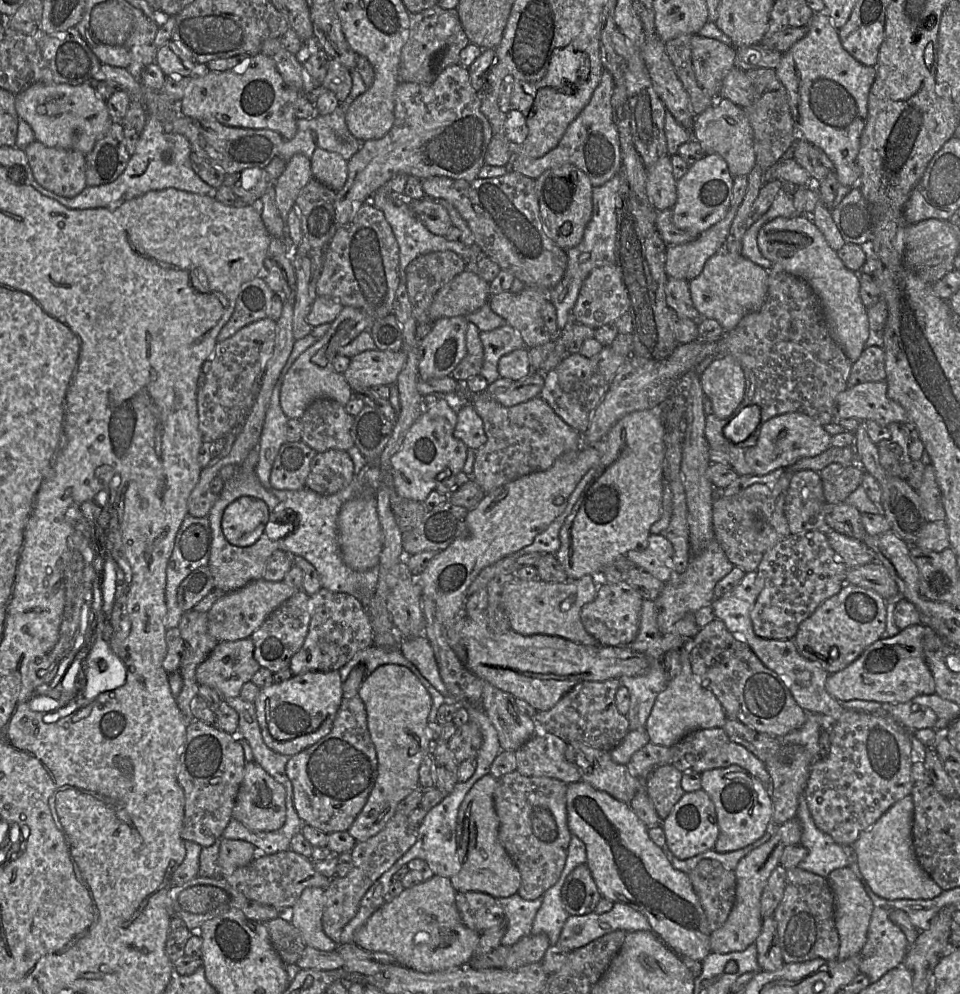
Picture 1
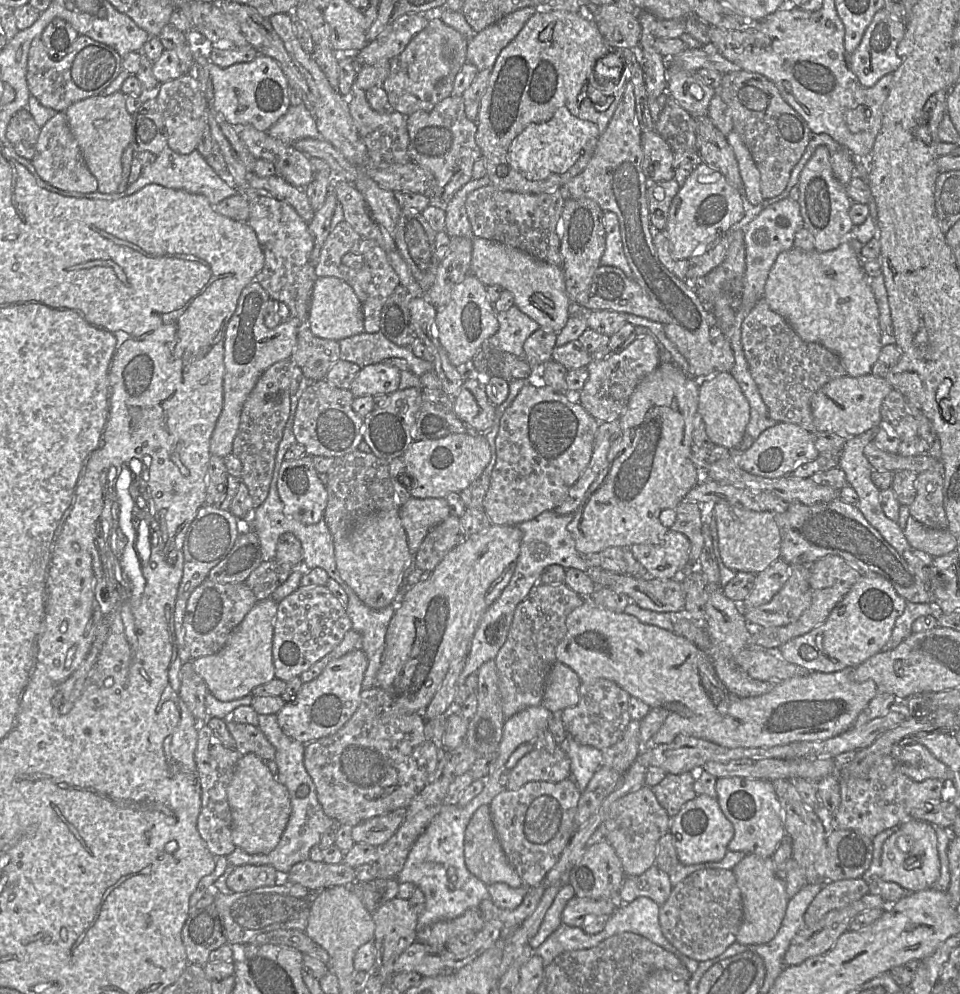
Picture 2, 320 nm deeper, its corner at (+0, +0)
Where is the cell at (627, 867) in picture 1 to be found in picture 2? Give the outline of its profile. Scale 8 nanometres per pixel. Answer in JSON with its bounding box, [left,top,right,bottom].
[617,864,672,906]

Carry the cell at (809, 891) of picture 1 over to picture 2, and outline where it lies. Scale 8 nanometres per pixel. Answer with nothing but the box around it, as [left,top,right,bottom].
[804,878,869,928]

